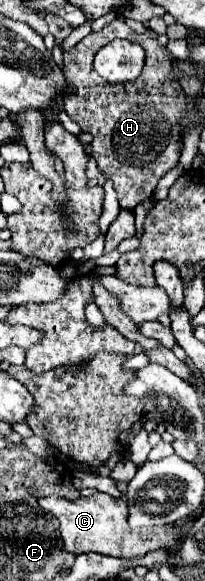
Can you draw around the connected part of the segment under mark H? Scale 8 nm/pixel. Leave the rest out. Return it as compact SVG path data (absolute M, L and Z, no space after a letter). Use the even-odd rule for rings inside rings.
M115 20L115 22L107 24L101 32L91 32L87 38L83 38L73 50L63 54L63 60L65 60L65 90L67 90L65 92L65 112L69 114L69 118L73 122L77 122L81 126L83 132L89 132L93 136L91 150L93 150L93 158L95 158L99 170L105 176L113 178L121 208L133 210L137 204L141 204L143 200L153 196L153 190L157 188L163 174L177 166L181 148L183 148L183 142L181 142L181 118L183 116L181 114L185 114L185 110L187 110L185 108L187 98L185 98L185 92L179 86L179 82L169 78L171 76L169 52L157 42L157 34L153 30L147 30L145 34L137 34L125 22ZM117 38L127 38L129 42L143 46L145 66L143 66L141 76L147 76L147 80L127 82L127 84L111 84L111 82L105 82L93 70L93 58L95 58L97 50Z

